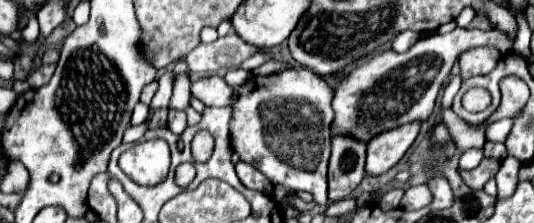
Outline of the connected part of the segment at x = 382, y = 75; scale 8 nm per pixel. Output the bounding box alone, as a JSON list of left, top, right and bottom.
[332,29,512,143]

